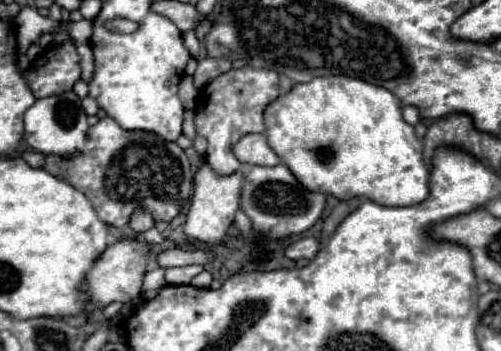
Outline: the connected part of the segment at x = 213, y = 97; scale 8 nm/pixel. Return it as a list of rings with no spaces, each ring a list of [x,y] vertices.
[[[232,68],[220,76],[216,76],[212,82],[208,82],[202,92],[200,100],[204,106],[198,106],[196,114],[196,132],[208,140],[208,152],[206,160],[218,174],[232,174],[232,170],[238,170],[242,164],[234,156],[234,144],[250,132],[264,132],[264,106],[268,102],[276,100],[280,96],[278,90],[278,74],[274,70],[266,68]]]

